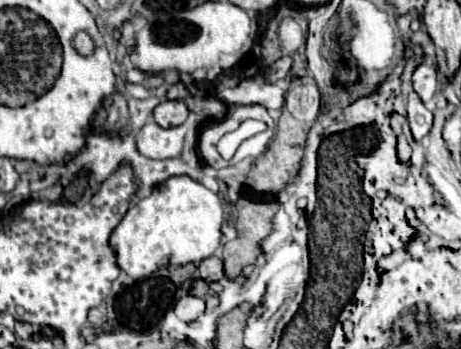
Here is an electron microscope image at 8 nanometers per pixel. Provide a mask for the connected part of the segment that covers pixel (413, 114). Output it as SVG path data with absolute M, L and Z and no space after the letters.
M414 91L408 93L408 121L410 121L412 137L416 141L424 139L432 129L432 113L424 107L418 95L414 95Z

